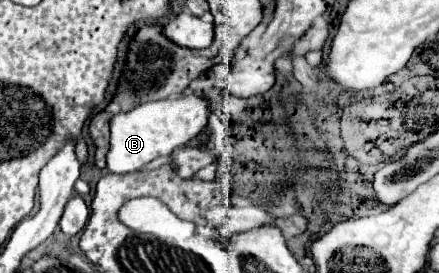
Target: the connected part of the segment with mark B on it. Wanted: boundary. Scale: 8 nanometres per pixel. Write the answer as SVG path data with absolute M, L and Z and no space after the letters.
M200 95L168 97L162 101L148 101L134 107L128 113L118 113L110 121L110 143L108 143L108 171L110 173L134 173L146 163L168 155L180 145L188 145L196 139L208 123L210 103Z

